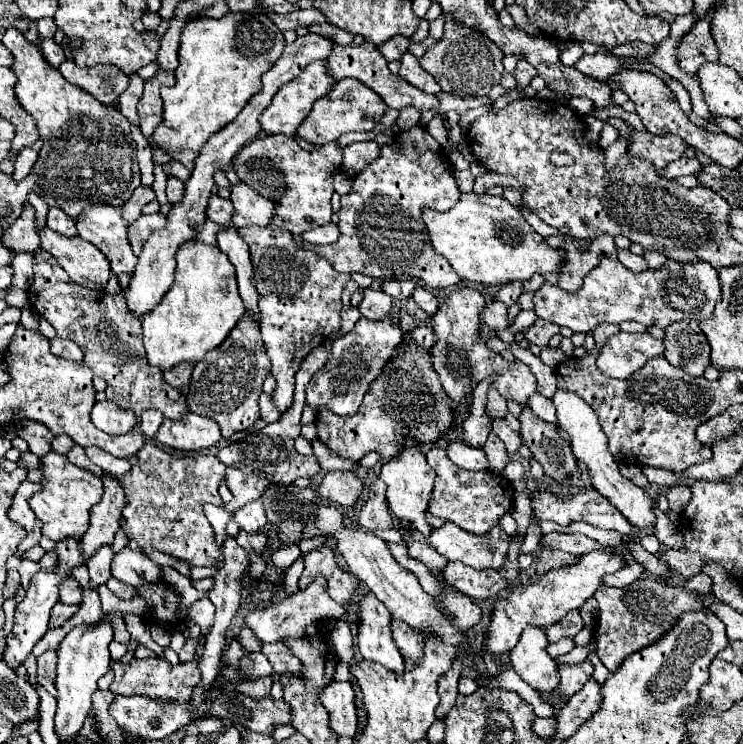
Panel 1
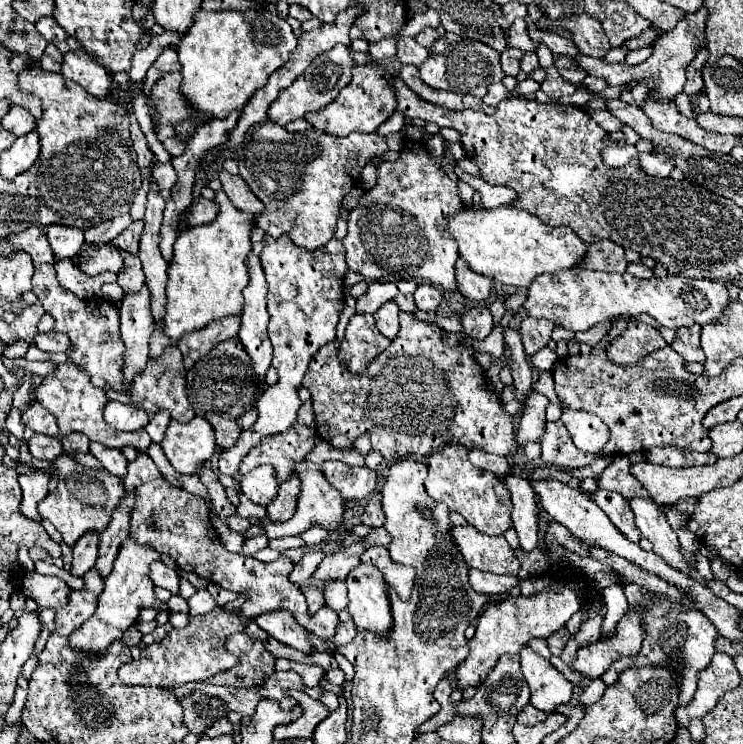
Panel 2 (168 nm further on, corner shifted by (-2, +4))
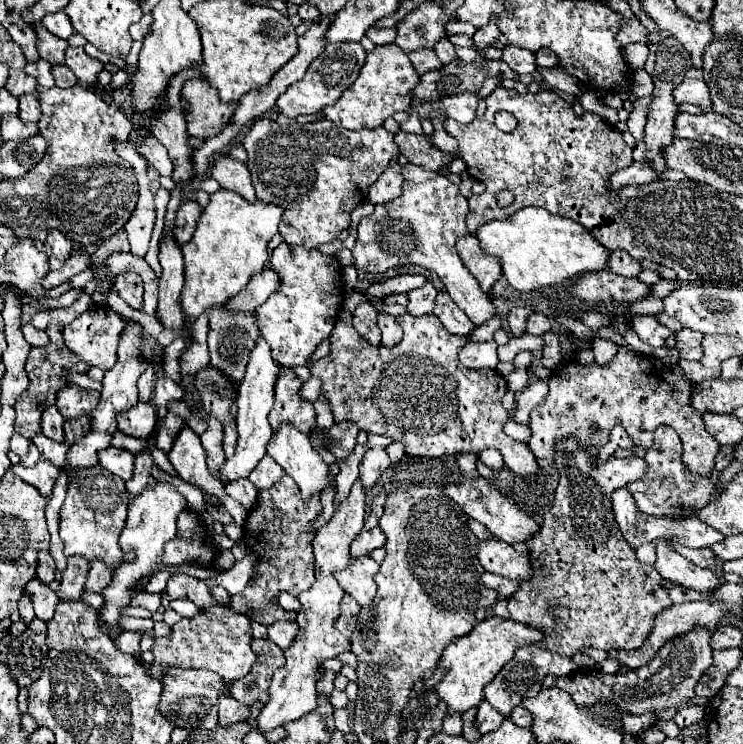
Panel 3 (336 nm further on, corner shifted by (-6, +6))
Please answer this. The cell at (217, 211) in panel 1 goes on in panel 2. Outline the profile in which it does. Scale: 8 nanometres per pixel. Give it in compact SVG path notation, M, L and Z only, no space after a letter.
M200 198L196 204L190 206L188 214L188 224L190 226L200 226L200 224L210 224L218 214L218 204L214 200Z

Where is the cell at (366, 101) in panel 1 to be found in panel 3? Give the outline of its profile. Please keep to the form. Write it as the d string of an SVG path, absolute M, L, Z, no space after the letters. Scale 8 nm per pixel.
M396 44L376 46L368 52L366 64L360 70L358 80L340 96L336 104L324 110L326 118L334 124L348 128L348 130L362 130L362 128L376 128L386 118L390 118L398 110L408 110L410 106L410 90L418 84L420 76L414 72L410 58L402 52Z

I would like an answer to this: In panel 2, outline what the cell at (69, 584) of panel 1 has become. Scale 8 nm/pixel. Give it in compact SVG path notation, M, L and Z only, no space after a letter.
M28 572L24 576L24 594L32 596L38 606L44 608L54 608L60 610L62 606L66 606L66 598L72 592L72 588L54 576L42 576L36 572Z

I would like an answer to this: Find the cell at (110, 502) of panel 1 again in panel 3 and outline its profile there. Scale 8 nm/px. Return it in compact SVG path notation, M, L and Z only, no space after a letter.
M70 556L68 558L68 566L62 572L62 580L60 580L60 588L56 590L60 600L80 600L82 592L84 592L84 582L88 576L90 564L80 558L80 556Z

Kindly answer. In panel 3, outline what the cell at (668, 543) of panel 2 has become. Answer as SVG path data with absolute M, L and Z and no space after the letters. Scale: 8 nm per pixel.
M658 538L654 542L654 546L656 546L656 554L658 554L654 568L664 580L686 586L690 590L698 590L698 592L714 592L716 588L720 588L722 582L712 570L690 564L690 560L686 560L678 552L674 552L664 538Z

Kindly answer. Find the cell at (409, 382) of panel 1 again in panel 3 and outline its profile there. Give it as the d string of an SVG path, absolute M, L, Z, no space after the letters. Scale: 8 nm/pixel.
M340 312L334 332L330 334L330 354L318 362L312 362L310 370L314 376L322 380L322 390L330 402L334 422L352 420L364 432L384 434L392 440L404 442L406 454L410 456L458 456L466 452L478 454L484 448L496 448L504 464L516 472L518 476L530 476L538 472L538 464L534 454L526 448L526 444L508 438L502 430L504 422L508 420L508 412L502 406L502 396L506 394L508 386L506 380L496 370L470 370L460 364L458 350L468 342L466 336L454 336L444 330L440 320L434 314L424 316L410 316L402 314L396 318L400 328L404 330L402 342L388 350L382 346L368 344L354 328L352 328L352 314Z

